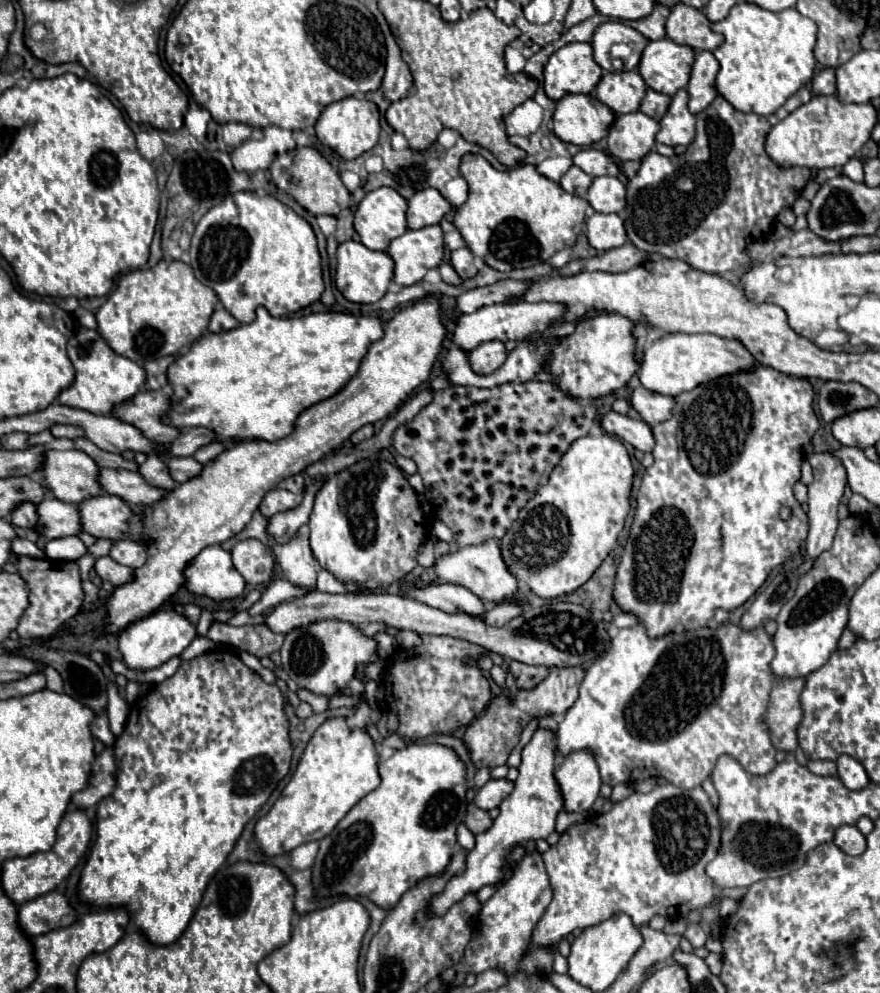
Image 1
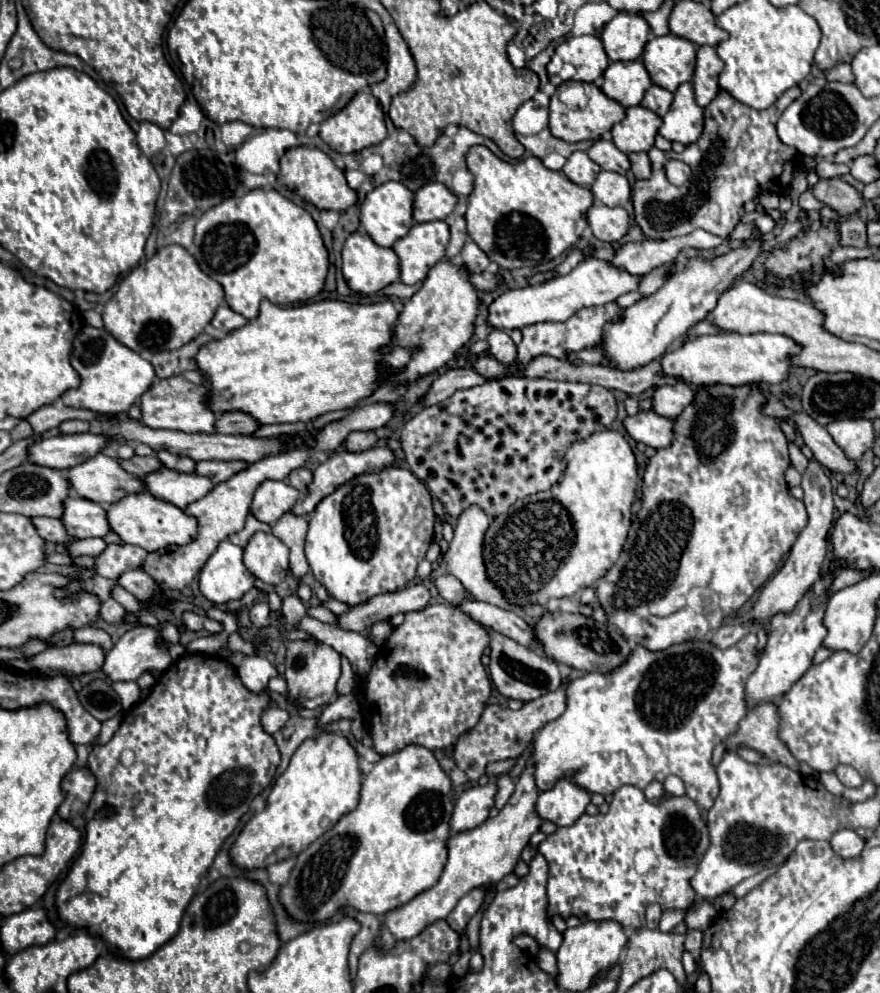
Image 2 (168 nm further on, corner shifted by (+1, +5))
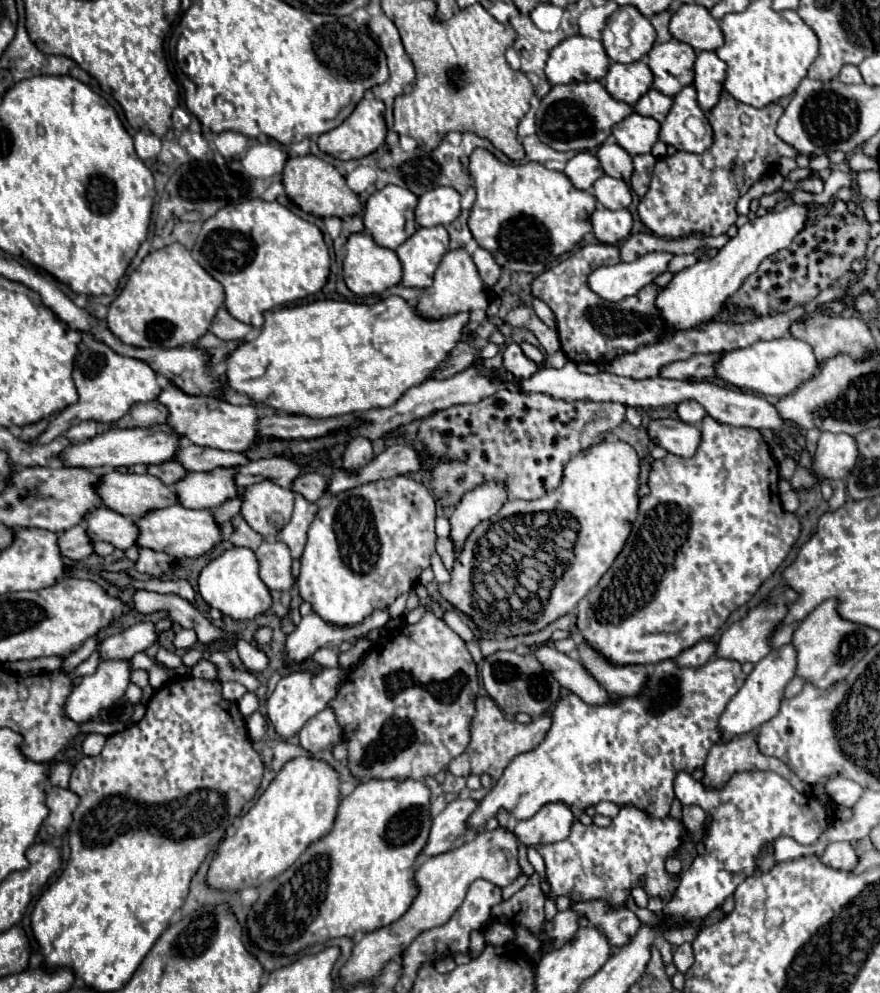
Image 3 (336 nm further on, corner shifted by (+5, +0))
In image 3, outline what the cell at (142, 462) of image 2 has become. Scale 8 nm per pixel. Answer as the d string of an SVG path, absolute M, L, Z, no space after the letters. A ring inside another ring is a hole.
M168 461L168 463L160 463L160 465L152 465L152 467L148 467L148 473L160 477L170 487L174 487L180 479L184 479L188 475L184 465L178 463L178 461Z

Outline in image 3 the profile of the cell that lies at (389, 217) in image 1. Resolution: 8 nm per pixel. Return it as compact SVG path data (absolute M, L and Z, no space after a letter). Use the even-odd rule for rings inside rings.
M386 185L370 195L364 209L364 227L380 247L396 249L416 231L414 209L418 197L398 185Z

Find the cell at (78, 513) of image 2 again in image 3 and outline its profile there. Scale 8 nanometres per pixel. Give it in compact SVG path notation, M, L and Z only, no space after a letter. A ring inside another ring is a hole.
M100 507L100 511L92 511L92 515L88 515L86 521L88 521L88 535L92 541L108 541L122 551L136 545L136 539L140 535L136 521L108 507Z

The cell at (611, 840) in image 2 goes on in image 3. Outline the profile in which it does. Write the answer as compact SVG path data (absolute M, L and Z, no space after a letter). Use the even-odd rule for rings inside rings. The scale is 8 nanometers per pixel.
M622 807L610 827L586 827L576 821L564 841L536 847L546 863L550 897L568 895L572 901L610 899L616 907L624 907L624 901L636 883L650 897L668 901L678 887L678 877L672 879L672 875L664 871L664 859L680 847L680 835L684 835L684 831L684 823L678 819L652 819L634 807ZM642 875L646 875L644 883L640 883Z

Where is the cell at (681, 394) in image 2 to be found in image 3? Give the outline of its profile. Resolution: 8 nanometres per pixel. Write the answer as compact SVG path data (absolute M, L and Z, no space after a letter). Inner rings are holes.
M684 401L684 403L678 405L676 411L678 411L678 415L680 415L680 419L684 423L692 423L692 425L700 423L708 415L708 411L700 403L696 403L696 401Z

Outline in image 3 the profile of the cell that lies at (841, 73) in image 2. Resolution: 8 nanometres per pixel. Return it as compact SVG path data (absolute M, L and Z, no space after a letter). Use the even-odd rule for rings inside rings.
M844 65L838 77L842 83L862 83L862 75L856 65Z

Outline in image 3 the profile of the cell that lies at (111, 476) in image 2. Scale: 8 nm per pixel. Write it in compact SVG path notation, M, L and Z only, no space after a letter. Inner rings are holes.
M116 469L108 471L106 475L102 475L102 481L98 483L98 493L108 509L114 509L130 519L142 519L150 511L164 509L164 507L178 503L176 493L166 483L162 483L158 477L148 475L148 473L146 475L132 475L132 473L120 473Z

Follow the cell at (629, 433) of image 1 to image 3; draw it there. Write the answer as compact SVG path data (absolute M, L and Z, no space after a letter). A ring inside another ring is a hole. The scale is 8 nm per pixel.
M672 419L650 421L648 433L668 453L680 455L686 459L692 457L700 445L700 429L696 425L688 425L684 421L672 421Z

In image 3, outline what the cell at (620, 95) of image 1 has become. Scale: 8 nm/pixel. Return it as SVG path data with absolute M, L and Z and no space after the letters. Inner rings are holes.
M634 61L628 65L612 63L604 85L614 99L634 105L640 95L644 95L652 87L652 79L652 71L644 61Z

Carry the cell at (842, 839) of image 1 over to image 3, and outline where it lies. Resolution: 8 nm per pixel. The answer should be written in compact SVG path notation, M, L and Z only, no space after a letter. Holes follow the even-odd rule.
M830 843L820 861L832 869L852 871L858 865L858 855L850 843Z

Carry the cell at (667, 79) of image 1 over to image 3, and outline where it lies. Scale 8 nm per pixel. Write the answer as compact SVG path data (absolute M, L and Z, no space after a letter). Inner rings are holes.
M670 39L666 43L656 43L648 53L648 67L654 73L654 87L674 97L682 87L694 81L694 61L696 53L688 43Z

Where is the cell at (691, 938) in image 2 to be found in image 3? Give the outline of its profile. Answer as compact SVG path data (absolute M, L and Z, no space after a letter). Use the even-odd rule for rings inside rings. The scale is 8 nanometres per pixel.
M684 943L674 951L674 965L680 973L686 973L694 963L694 955L692 955L692 945Z

